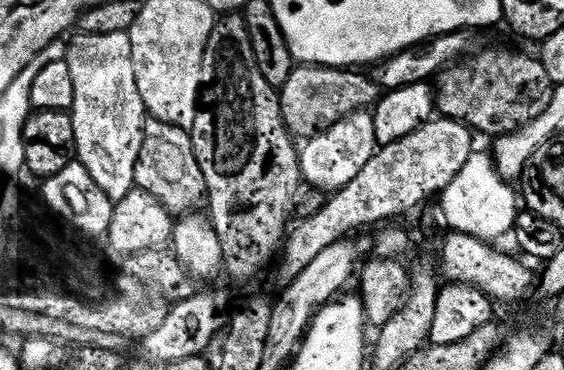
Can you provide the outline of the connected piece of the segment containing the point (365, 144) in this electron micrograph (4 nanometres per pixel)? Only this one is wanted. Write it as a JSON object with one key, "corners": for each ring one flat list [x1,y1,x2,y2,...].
{"corners":[[364,110,349,114,329,130,319,136,313,136,302,145,299,153,299,170,304,181,307,180,317,188,324,188,324,193,334,194,340,188,349,186,361,170,375,156,377,145,371,112]]}

